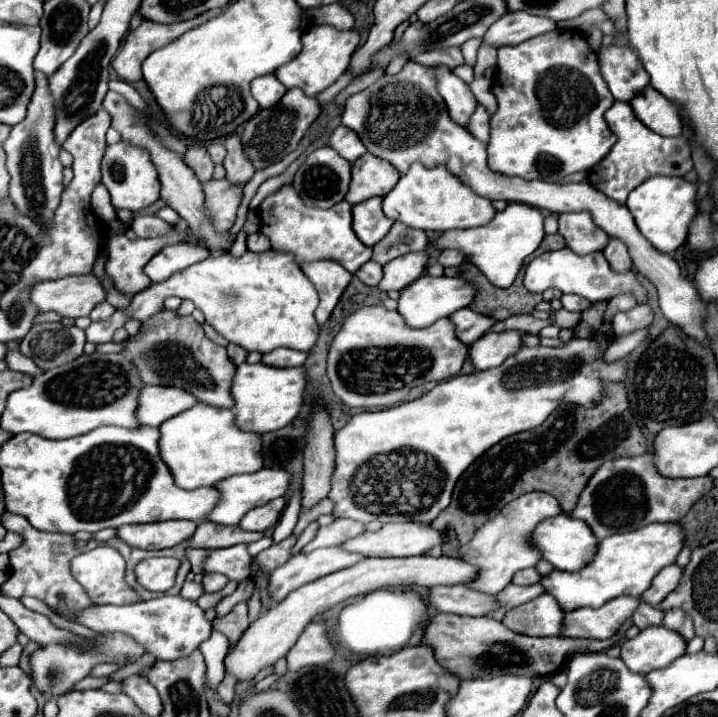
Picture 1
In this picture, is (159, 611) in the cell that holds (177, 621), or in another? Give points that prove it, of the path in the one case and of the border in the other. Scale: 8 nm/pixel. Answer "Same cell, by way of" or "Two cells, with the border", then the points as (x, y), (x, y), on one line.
Same cell, by way of (172, 612)

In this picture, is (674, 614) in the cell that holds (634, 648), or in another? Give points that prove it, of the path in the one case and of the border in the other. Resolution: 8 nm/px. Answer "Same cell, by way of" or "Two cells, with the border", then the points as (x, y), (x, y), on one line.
Two cells, with the border (662, 626), (668, 627), (669, 629), (671, 629), (671, 631), (676, 631), (676, 634), (681, 635), (681, 637), (683, 637), (683, 639), (687, 642)

